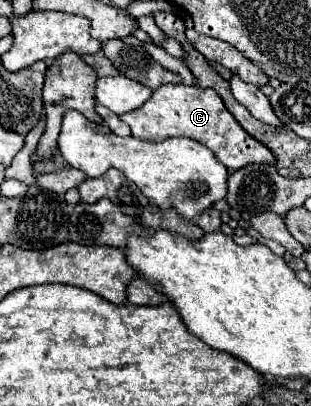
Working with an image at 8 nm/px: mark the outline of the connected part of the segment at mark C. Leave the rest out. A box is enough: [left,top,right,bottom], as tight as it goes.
[119,84,275,172]

